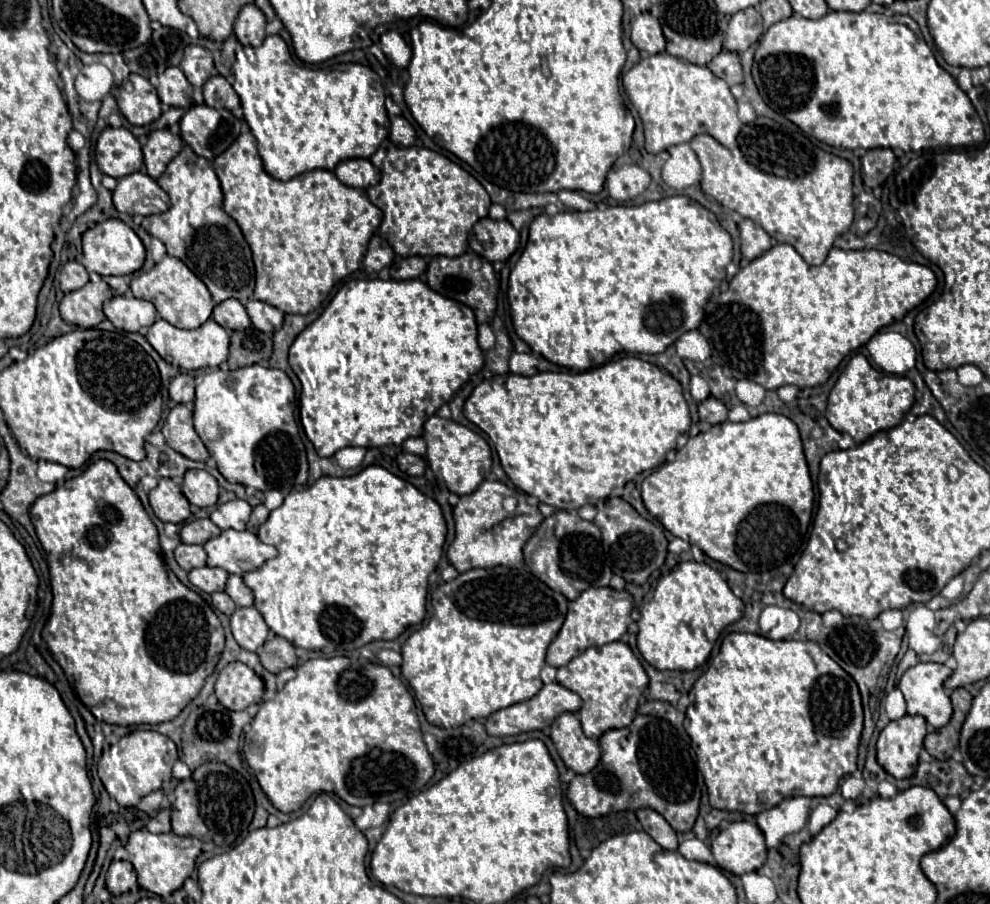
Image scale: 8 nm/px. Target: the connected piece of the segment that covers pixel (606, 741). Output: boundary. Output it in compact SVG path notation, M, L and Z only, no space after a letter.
M638 714L630 726L610 730L602 734L598 742L602 748L598 766L584 776L574 776L568 784L568 800L578 814L598 818L620 810L652 808L662 814L676 832L692 830L700 806L696 760L690 746L670 722Z

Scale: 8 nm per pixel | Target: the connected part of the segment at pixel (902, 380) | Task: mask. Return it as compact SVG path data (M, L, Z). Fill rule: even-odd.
M854 354L828 396L826 420L832 428L850 434L856 444L862 444L874 434L890 430L902 422L914 402L914 390L912 380L906 376L886 376L886 372L876 370L862 354Z

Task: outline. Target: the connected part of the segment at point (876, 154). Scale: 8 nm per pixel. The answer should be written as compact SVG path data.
M888 148L868 150L862 156L862 168L860 168L864 184L870 188L880 186L892 174L894 160L896 160L894 152Z

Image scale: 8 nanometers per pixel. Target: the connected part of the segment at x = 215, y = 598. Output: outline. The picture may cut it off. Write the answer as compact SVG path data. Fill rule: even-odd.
M214 592L212 594L212 604L216 610L220 610L226 616L232 616L232 612L236 610L236 604L230 600L230 596L226 592Z

